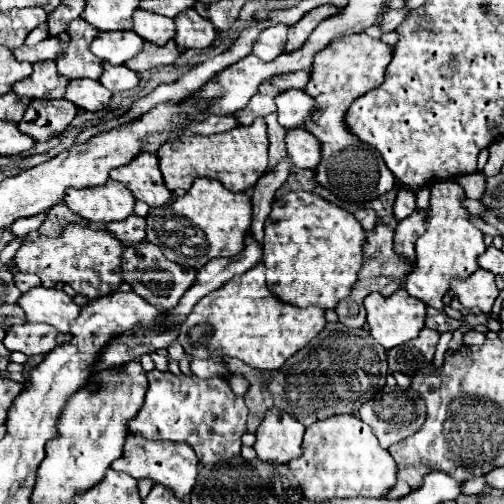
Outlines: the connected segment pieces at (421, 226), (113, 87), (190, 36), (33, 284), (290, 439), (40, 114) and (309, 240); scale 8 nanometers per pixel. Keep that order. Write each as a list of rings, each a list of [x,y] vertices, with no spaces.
[[[415,210],[409,218],[401,220],[395,228],[395,252],[397,256],[405,258],[409,264],[415,262],[415,242],[425,232],[425,216],[427,212]]]
[[[103,64],[103,76],[101,76],[101,84],[105,88],[109,88],[113,94],[115,92],[125,92],[129,88],[135,88],[139,84],[139,76],[129,70],[125,64],[123,66],[111,66],[111,64]]]
[[[189,8],[181,16],[177,16],[175,26],[177,26],[175,44],[181,50],[209,48],[217,38],[217,30],[213,28],[213,24],[209,20],[205,20],[203,16],[199,16],[193,8]]]
[[[17,274],[15,276],[15,284],[17,284],[17,288],[21,292],[29,292],[29,290],[41,286],[41,282],[37,280],[37,276],[33,276],[33,274]]]
[[[271,408],[261,426],[255,432],[253,450],[259,460],[265,462],[289,462],[301,456],[301,438],[305,426],[299,424],[293,416],[279,408]]]
[[[33,100],[19,128],[35,142],[47,142],[57,138],[77,114],[79,108],[69,100]]]
[[[295,190],[287,192],[285,196],[277,198],[271,206],[271,212],[265,220],[265,238],[263,238],[263,264],[267,270],[267,286],[269,290],[279,296],[283,302],[307,308],[335,308],[343,298],[349,296],[353,284],[357,282],[357,272],[363,264],[363,246],[365,246],[367,232],[355,220],[355,216],[319,194]]]

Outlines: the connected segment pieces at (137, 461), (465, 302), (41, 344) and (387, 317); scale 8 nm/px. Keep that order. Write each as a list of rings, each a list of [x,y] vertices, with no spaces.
[[[137,434],[127,436],[123,456],[117,458],[111,464],[111,468],[121,470],[121,472],[129,472],[135,480],[151,478],[155,484],[163,484],[169,490],[173,490],[173,494],[177,498],[185,498],[197,480],[197,456],[189,444],[153,442],[153,440],[145,440],[143,436],[137,436]]]
[[[483,268],[467,276],[465,280],[453,280],[451,292],[459,298],[463,308],[477,306],[481,312],[491,312],[491,306],[499,294],[495,286],[495,276]]]
[[[25,322],[25,324],[17,324],[17,326],[7,328],[3,344],[9,350],[17,350],[27,356],[37,356],[37,354],[47,354],[55,346],[63,344],[63,338],[65,338],[65,334],[57,332],[49,324]]]
[[[399,288],[393,296],[385,298],[381,294],[369,294],[365,298],[365,310],[367,310],[367,330],[371,332],[371,336],[385,348],[395,348],[399,344],[405,344],[409,340],[413,340],[421,328],[425,326],[425,302],[417,300],[413,296],[409,296],[409,292],[405,288]]]

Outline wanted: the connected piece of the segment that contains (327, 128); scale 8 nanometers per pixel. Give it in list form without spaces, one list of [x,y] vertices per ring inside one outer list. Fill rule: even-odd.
[[[365,32],[345,34],[315,56],[311,80],[305,86],[305,92],[317,102],[311,118],[305,122],[305,130],[311,132],[323,146],[323,158],[315,170],[315,180],[347,202],[369,202],[395,188],[395,176],[389,168],[385,168],[381,156],[361,144],[343,122],[351,102],[383,82],[385,68],[391,58],[393,48],[379,38],[371,38]]]

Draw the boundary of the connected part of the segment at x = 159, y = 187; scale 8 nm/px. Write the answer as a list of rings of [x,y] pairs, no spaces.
[[[143,152],[131,160],[131,164],[115,168],[111,172],[111,180],[125,184],[137,200],[151,208],[159,208],[171,200],[171,192],[159,172],[159,160],[151,152]]]

